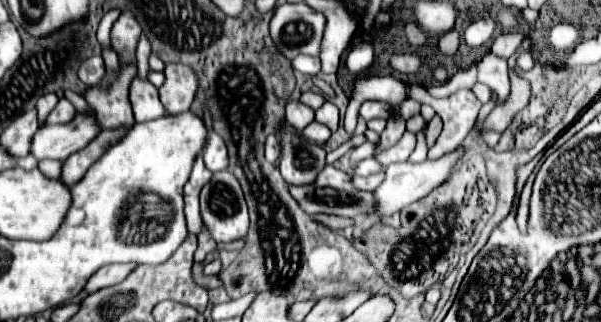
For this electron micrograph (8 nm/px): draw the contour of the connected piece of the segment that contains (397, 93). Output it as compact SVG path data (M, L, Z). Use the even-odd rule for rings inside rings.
M394 76L358 78L354 82L352 98L350 98L350 104L348 104L348 110L346 110L346 118L344 118L346 132L350 132L350 134L354 132L358 110L360 110L362 102L366 102L366 100L384 100L384 102L388 102L388 104L398 108L406 98L408 98L406 84L400 82Z

